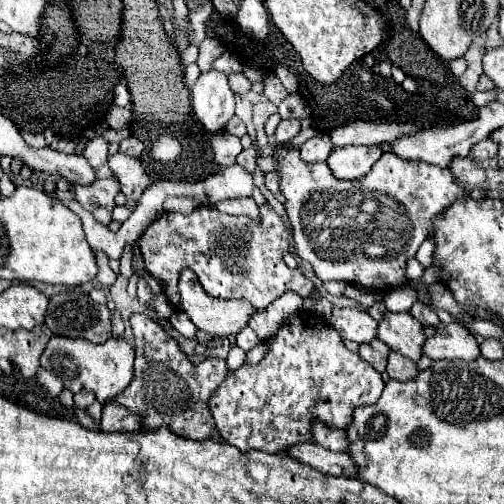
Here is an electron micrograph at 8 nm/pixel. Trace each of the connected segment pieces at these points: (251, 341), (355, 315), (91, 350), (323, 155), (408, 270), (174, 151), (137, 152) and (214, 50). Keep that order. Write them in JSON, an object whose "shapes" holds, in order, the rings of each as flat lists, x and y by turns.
{"shapes":[[[249,326,243,328,243,330,237,334,237,344,239,344,243,350,251,350,257,342,259,342,259,338,257,338,257,334,255,334]],[[333,308,329,324,333,330,337,330,341,338,359,344,373,342,377,338,377,326,379,326,379,322,373,320,367,310,357,310,357,308]],[[53,336,41,356,41,366,51,370,65,388,69,388,73,394,79,390,89,390,97,396,97,400,101,404,113,400,113,396,121,394,129,382,133,380,133,358,135,352,129,346,129,342,125,338,109,338,103,344,93,344,93,342,85,342,83,338,61,338,61,336]],[[317,134,301,146,301,158,305,162,325,162,331,150,333,150,331,138,327,134]],[[415,258,407,260,407,264,405,264,405,276,407,276,407,280,417,280,417,278,423,276,423,272,425,272,423,266]],[[159,136,159,140,153,142,153,146,149,150,151,158,155,158,157,162,167,164,167,166,175,164,179,154,181,154,181,144,171,136]],[[129,136,129,138,125,138,125,140,119,142,119,150,123,154,127,154,127,156,141,156,141,152,145,150,145,146,135,136]],[[207,36,201,46,199,46,199,58,197,58,197,64,201,68,201,72,209,72,211,70,211,64,215,58,219,58,223,54,223,46,217,38,211,38]]]}

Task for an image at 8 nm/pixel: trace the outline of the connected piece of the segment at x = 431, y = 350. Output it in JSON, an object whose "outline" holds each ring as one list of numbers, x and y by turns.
{"outline":[[457,322,451,324,439,324,433,338,429,338,423,346,423,354,433,358,433,360,475,360,481,350,475,340,475,336,459,326]]}

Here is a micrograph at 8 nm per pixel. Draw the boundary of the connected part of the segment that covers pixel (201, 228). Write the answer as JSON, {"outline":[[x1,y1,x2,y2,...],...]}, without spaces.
{"outline":[[269,204,261,206,261,222,253,222,247,216,231,216,231,214,221,214,217,208,211,206,199,206,191,214,175,214,175,212,163,212,139,238,139,250,143,254,145,270,161,284,165,296,169,302,181,310,179,306,179,290,177,290,177,280,183,268,189,268,197,274,199,284,205,288,205,292,213,298,219,300,247,300,251,302,257,310,267,308,273,300,283,296,285,292,297,292,299,296,307,298,313,292,313,282,303,276,299,268,289,268,283,262,283,254,289,252,289,232,283,226,283,220,269,208]]}

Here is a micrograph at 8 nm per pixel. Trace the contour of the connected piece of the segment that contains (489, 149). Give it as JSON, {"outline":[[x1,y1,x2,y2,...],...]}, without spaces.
{"outline":[[481,140,471,148,471,154,475,160,487,160,487,158,495,158,497,156,497,144,493,140]]}

